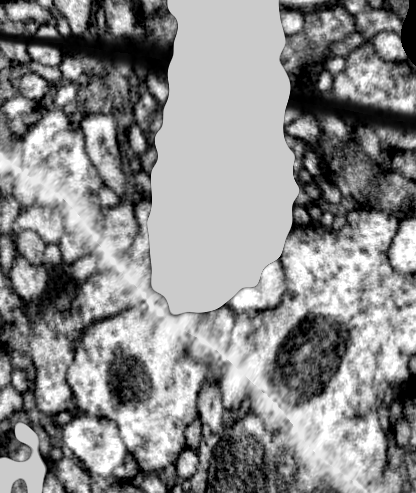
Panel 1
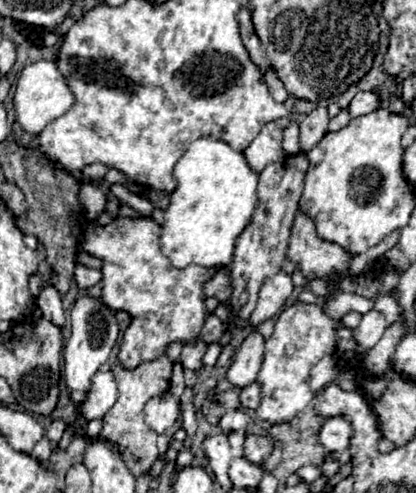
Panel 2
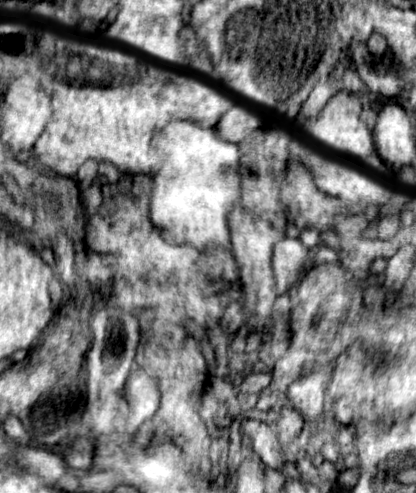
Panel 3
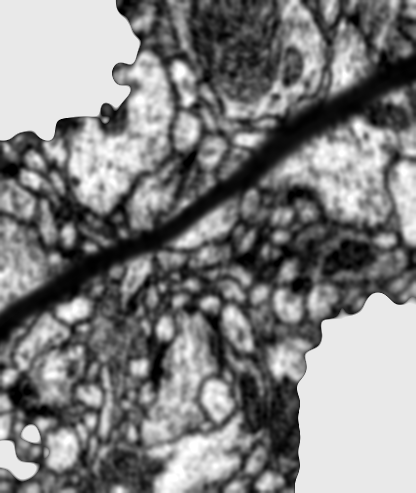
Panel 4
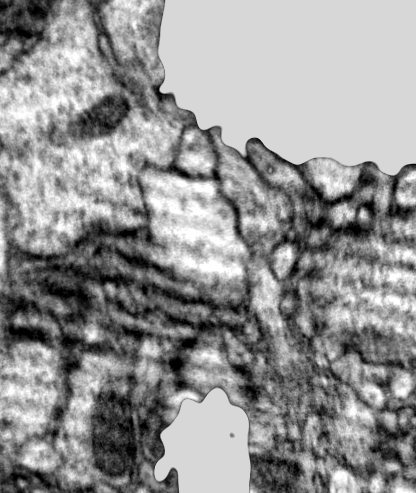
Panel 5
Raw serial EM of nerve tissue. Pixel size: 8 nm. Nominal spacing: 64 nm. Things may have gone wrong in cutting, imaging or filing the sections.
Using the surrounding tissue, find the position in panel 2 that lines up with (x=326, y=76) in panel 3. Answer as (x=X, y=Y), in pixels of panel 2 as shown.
(x=368, y=94)

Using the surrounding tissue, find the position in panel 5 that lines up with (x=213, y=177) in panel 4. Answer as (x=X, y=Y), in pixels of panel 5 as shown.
(x=222, y=164)

